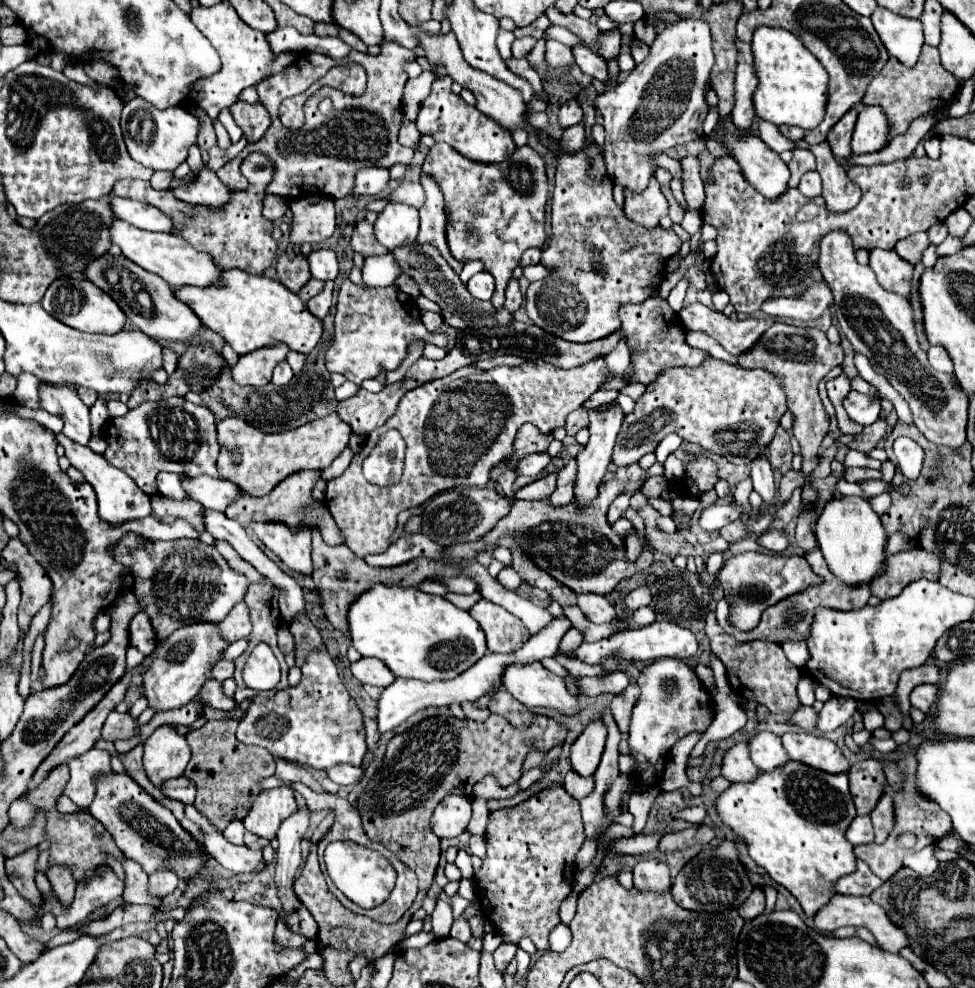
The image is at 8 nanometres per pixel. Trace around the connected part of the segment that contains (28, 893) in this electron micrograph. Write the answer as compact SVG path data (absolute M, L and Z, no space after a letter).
M30 849L14 859L8 859L6 861L6 873L8 873L8 879L12 881L12 885L16 887L16 891L30 899L32 905L40 905L42 903L42 895L34 883L34 875L36 875L36 859L38 859L38 849Z

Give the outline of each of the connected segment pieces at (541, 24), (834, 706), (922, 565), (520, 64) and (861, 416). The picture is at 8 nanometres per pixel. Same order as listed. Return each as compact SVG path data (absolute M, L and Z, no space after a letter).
M542 15L542 17L538 17L532 25L528 25L528 27L518 27L516 31L514 31L514 35L520 39L520 37L526 37L526 35L530 35L530 37L534 37L534 39L544 39L544 33L550 29L550 25L552 23L548 23L548 17L546 15Z
M832 697L830 701L824 703L822 711L818 713L818 721L816 721L816 729L822 733L834 731L836 727L844 725L852 715L856 713L856 701L848 699L848 697Z
M924 549L898 551L888 557L886 573L878 575L872 581L870 593L884 601L894 595L900 595L900 591L916 579L938 581L940 579L940 559L936 559L934 553L928 553Z
M510 59L510 61L506 61L506 65L508 65L508 69L512 71L512 73L516 73L516 75L520 75L520 77L524 77L524 79L528 79L530 81L530 85L534 87L534 91L542 91L542 81L540 81L540 75L536 73L536 69L528 63L528 59Z
M850 391L844 399L844 409L852 421L860 425L872 425L880 417L880 399L872 395L862 395L858 391Z

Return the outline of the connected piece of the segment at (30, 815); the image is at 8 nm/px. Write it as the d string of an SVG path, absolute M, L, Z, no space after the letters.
M16 799L12 805L10 805L10 821L14 823L16 829L28 829L32 823L34 823L34 817L36 817L36 807L30 805L30 803L24 803L22 799Z

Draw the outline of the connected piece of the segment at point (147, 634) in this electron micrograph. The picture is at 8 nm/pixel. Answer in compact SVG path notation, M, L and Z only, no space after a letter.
M142 611L130 623L130 645L144 655L150 655L156 647L156 633L152 631L152 623L148 623L148 615Z

